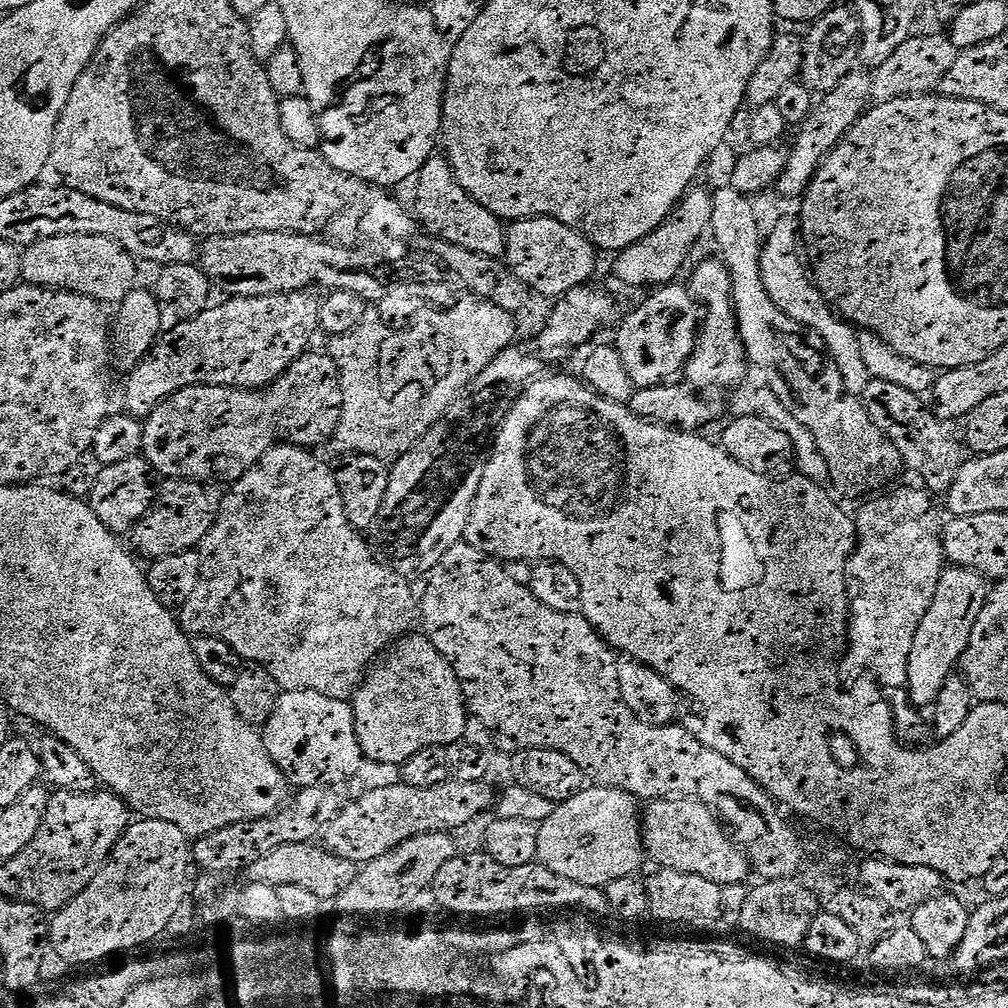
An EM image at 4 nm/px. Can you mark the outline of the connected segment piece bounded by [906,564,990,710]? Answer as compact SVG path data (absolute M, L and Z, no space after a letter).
M948 564L942 578L938 578L934 602L930 602L930 610L926 610L926 618L922 618L922 626L918 626L918 634L914 634L914 646L910 650L906 689L909 698L919 709L932 706L942 686L947 680L953 679L955 672L952 671L955 668L957 671L968 649L970 634L974 634L974 622L978 622L978 614L982 614L989 591L988 577L970 566Z

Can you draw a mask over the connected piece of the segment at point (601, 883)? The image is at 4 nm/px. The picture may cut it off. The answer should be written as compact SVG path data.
M585 786L566 801L556 804L554 814L539 825L537 861L554 874L582 882L582 886L605 888L614 878L635 876L644 867L644 833L642 831L642 804L626 790Z

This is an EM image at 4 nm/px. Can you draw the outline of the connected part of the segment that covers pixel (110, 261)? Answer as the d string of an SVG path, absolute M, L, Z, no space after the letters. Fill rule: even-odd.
M62 234L29 244L23 253L22 280L25 284L56 288L59 292L77 292L112 306L125 300L138 284L136 257L110 238L94 234Z

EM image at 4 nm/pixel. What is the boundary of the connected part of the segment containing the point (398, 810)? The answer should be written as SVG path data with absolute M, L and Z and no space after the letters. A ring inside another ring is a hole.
M450 778L436 786L415 787L393 782L372 788L357 800L349 799L343 810L327 824L322 833L323 847L338 854L338 858L346 858L346 862L363 866L415 836L435 832L459 833L459 828L474 823L487 812L489 815L488 783L487 779L458 782Z

